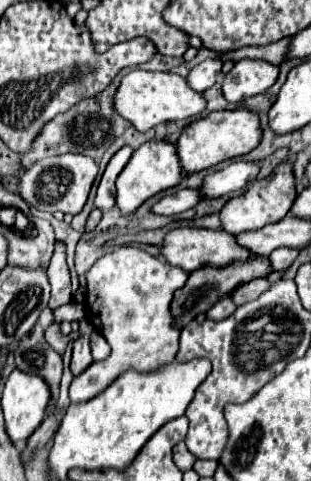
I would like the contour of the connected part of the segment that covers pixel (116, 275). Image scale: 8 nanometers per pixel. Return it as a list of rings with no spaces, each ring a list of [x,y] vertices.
[[[133,245],[117,247],[115,251],[103,255],[87,271],[87,315],[93,315],[93,327],[99,329],[99,333],[111,345],[111,355],[103,361],[93,361],[81,375],[71,381],[71,403],[93,399],[129,369],[151,373],[175,359],[181,331],[173,325],[169,303],[173,293],[181,289],[185,281],[187,273],[181,271],[181,267],[173,267]]]

